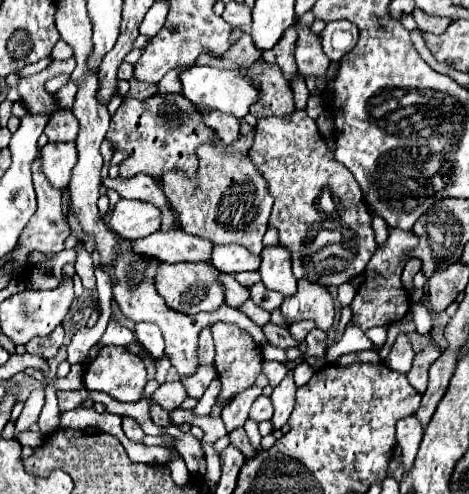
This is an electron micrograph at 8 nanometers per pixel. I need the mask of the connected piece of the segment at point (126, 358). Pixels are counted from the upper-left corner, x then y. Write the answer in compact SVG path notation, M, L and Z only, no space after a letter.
M104 346L98 354L98 358L94 362L88 364L88 368L84 370L84 386L88 390L98 390L98 392L106 392L112 398L116 398L118 402L138 402L144 394L144 386L146 386L146 368L144 362L140 360L140 356L130 354L124 346Z

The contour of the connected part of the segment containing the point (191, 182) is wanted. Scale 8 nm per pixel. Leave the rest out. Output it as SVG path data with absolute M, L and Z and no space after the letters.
M198 108L204 124L208 124L208 128L214 132L214 142L212 144L202 144L196 150L198 156L198 172L196 176L186 176L186 172L176 170L176 172L166 172L162 178L162 190L166 192L166 198L174 204L174 208L180 212L182 218L182 228L184 232L198 236L198 238L206 238L212 244L240 244L246 250L250 250L252 254L260 254L262 252L262 238L266 234L268 228L268 218L272 212L272 202L274 198L270 196L268 184L264 182L264 176L254 168L254 162L248 158L248 154L228 154L226 148L230 144L234 144L240 136L240 120L236 116L230 114L222 114L222 112L214 112L212 108Z

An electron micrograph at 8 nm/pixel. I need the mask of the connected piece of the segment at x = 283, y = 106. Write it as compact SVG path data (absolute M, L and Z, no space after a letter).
M256 62L248 70L250 70L250 76L260 84L260 100L250 106L252 116L282 118L294 112L292 90L288 86L288 80L282 76L280 68L274 68L266 62Z

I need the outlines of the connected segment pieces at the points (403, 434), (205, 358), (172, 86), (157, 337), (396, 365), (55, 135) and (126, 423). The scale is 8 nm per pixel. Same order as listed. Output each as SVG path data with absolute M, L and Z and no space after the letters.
M410 416L410 418L404 418L402 422L398 422L398 444L402 446L404 472L408 472L410 464L414 462L422 436L424 436L424 428L416 416Z
M206 326L199 334L198 358L201 365L214 366L214 342L210 336L210 326Z
M184 68L168 72L160 82L158 82L158 92L156 94L178 94L182 92L182 84L178 84L178 76L184 72Z
M140 322L140 324L136 324L136 334L138 334L138 342L146 348L150 358L156 360L156 358L164 356L164 340L162 340L162 332L156 324Z
M398 334L394 340L394 346L386 358L386 364L394 370L408 370L412 366L414 350L410 346L410 340L406 334Z
M64 110L64 114L60 112L50 120L44 134L50 142L74 142L78 134L78 120L70 110Z
M122 416L122 430L134 442L142 442L142 438L144 438L144 432L142 432L140 424L132 416Z

